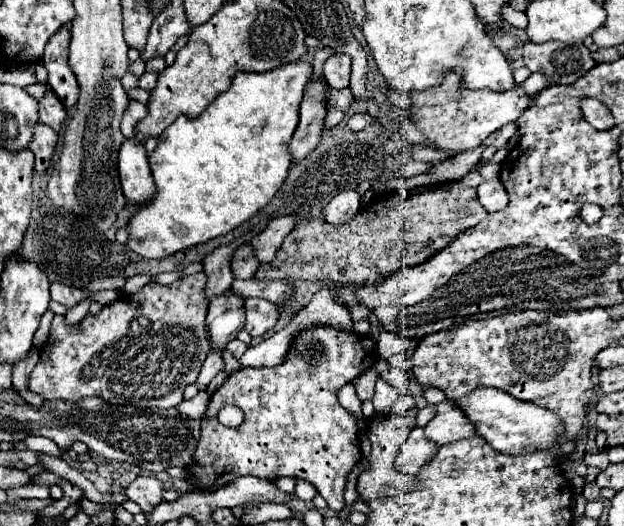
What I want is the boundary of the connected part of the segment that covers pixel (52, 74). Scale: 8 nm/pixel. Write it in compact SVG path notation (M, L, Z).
M64 25L48 39L42 63L48 69L48 85L54 89L54 93L58 93L66 107L72 107L78 99L78 83L68 67L68 35L70 27Z

